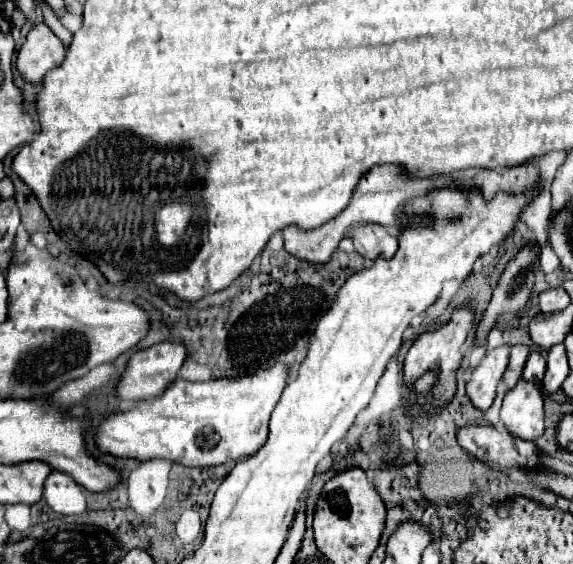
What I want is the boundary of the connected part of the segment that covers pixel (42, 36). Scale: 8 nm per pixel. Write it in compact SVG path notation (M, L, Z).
M42 22L42 24L36 24L28 32L26 42L18 50L16 66L28 82L40 84L42 78L46 76L46 72L50 72L52 68L58 68L62 64L64 54L66 54L66 50L64 50L62 42Z

